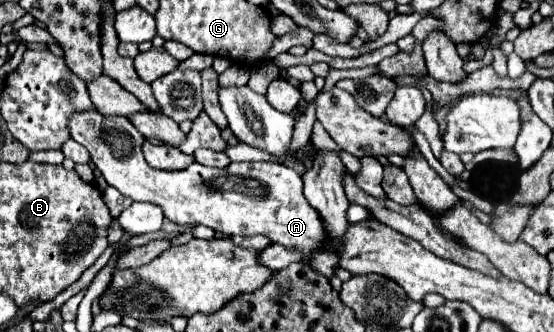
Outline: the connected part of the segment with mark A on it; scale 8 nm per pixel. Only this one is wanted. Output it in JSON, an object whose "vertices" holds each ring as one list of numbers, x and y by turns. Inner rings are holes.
{"vertices":[[98,111,92,113,78,113,70,121,70,133,72,139,84,145,90,151,92,161,102,171,108,185,116,187,124,197,130,197,132,201,146,201,160,205,164,211,164,217,178,225,206,225,214,231,220,231,228,237,232,235,264,235,272,243,280,243,286,249,298,251,304,255,304,261,310,261,314,253,318,253,324,245,332,241,324,219,316,209,306,201,304,197,304,183,302,177,280,165,280,163,256,163,256,161,244,161,244,163,230,163,228,167,206,167,200,163,192,163,188,169,182,171,156,171,148,167,148,163,142,152,145,141,144,135,126,119,126,117,108,117]]}

